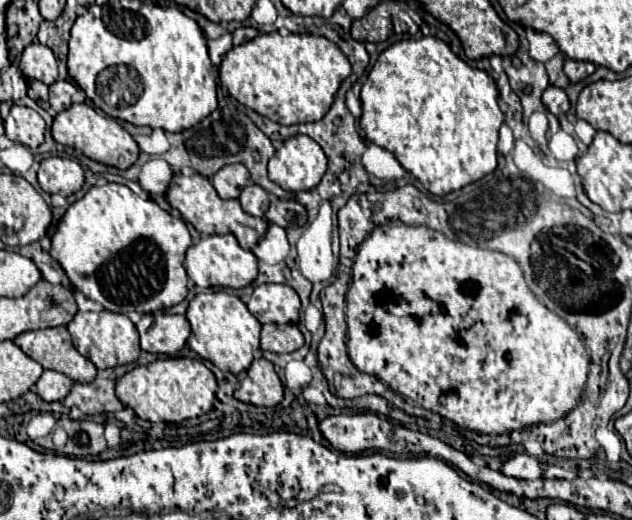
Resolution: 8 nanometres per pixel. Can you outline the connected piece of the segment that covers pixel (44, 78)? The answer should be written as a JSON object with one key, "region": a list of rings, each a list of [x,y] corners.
{"region":[[[30,43],[22,53],[20,69],[30,79],[38,79],[46,85],[52,85],[58,79],[58,61],[48,45]]]}

